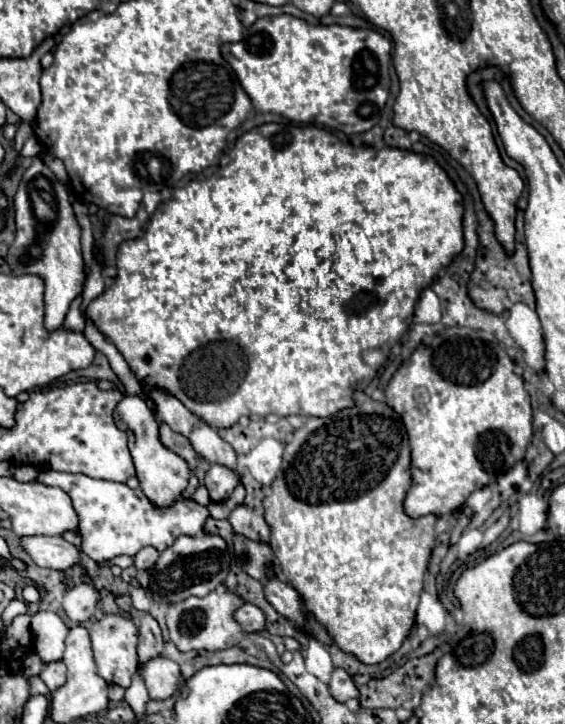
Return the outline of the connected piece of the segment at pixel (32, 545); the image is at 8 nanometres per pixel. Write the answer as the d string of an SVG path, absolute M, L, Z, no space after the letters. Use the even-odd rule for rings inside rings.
M35 535L23 539L23 549L31 555L31 559L39 567L47 569L71 569L81 563L81 553L75 545L65 541L63 537L51 537L51 535Z

